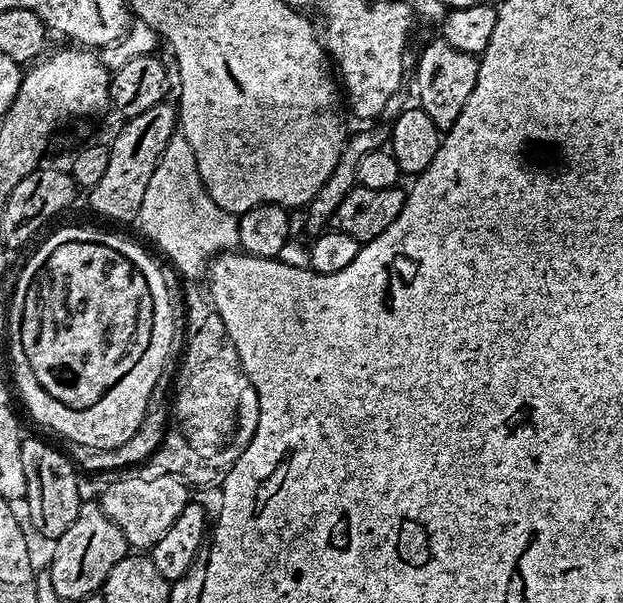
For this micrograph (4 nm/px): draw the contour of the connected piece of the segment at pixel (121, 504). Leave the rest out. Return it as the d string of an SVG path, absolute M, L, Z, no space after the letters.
M150 475L151 477L123 477L115 481L103 493L101 504L105 515L121 527L128 546L135 551L147 551L173 527L177 515L189 503L189 487L180 477Z

